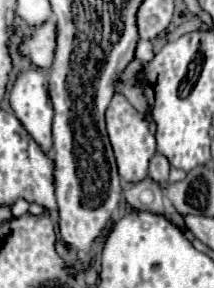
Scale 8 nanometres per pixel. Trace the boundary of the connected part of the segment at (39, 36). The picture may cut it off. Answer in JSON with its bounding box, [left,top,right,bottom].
[21,19,57,69]

